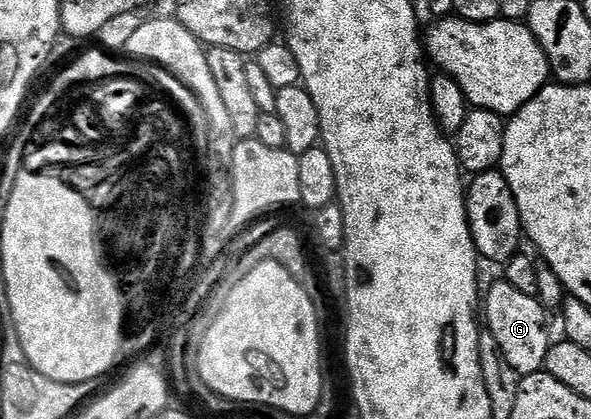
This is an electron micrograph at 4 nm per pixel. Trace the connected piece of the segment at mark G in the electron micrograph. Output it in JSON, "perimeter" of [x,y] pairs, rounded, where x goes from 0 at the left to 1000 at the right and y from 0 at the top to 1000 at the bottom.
{"perimeter":[[[854,671],[836,675],[829,697],[819,704],[819,771],[838,804],[853,862],[876,897],[898,895],[924,874],[924,845],[934,816],[931,790],[924,783],[927,742],[910,711],[880,699]]]}

